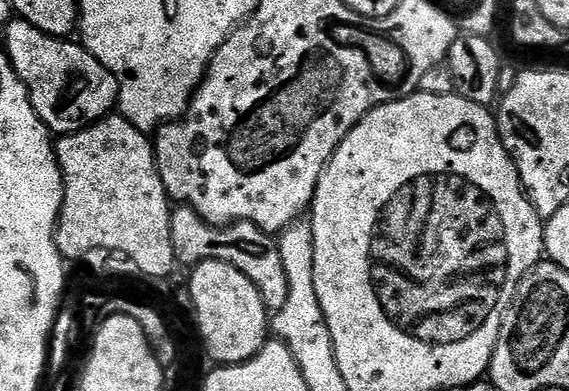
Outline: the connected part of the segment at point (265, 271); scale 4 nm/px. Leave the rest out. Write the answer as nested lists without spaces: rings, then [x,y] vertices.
[[[177,205],[170,220],[170,244],[174,244],[174,256],[181,267],[194,268],[203,262],[225,262],[238,268],[238,272],[242,272],[242,276],[246,276],[250,284],[258,288],[264,306],[269,312],[280,310],[290,296],[290,284],[286,284],[286,268],[282,264],[277,239],[266,231],[259,230],[253,222],[233,222],[230,226],[212,226],[206,220],[202,220],[202,216],[198,216],[194,208]]]

